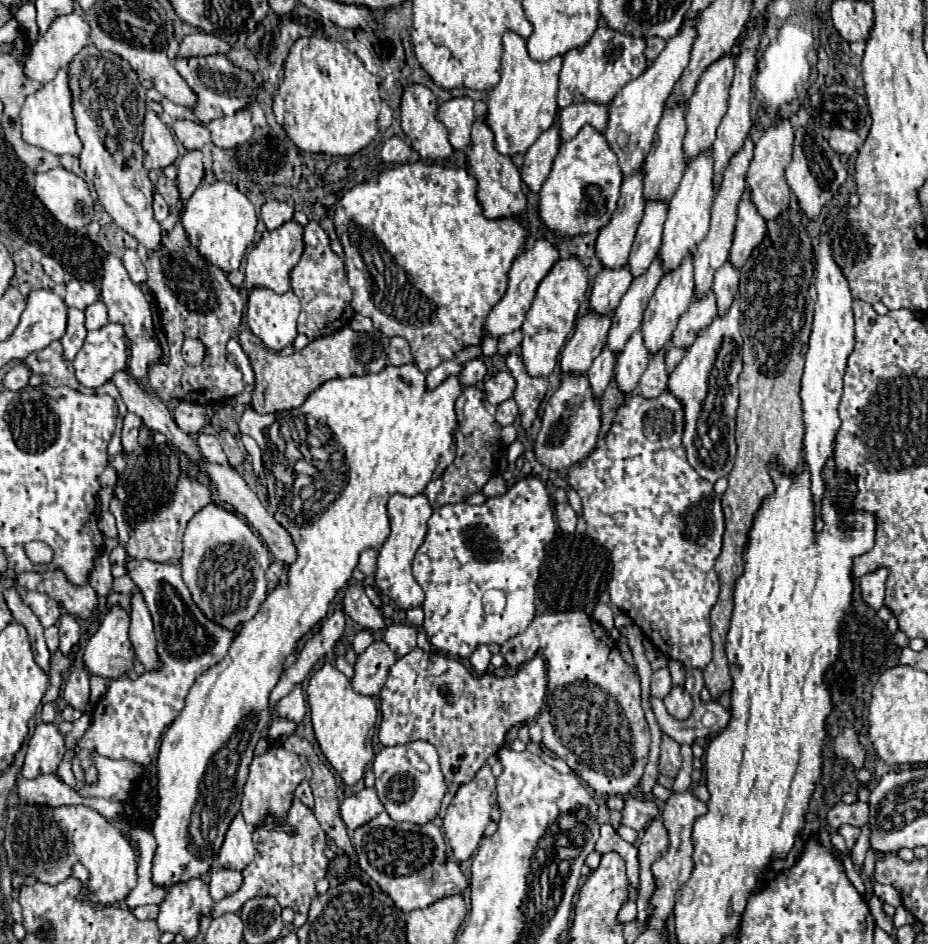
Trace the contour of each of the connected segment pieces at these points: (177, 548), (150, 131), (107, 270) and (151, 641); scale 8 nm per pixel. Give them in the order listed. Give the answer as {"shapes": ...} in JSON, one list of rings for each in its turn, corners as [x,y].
{"shapes":[[[[180,477],[178,489],[174,493],[174,499],[154,511],[152,515],[138,517],[136,525],[130,529],[130,543],[128,543],[128,559],[152,559],[152,561],[170,561],[170,559],[180,559],[182,555],[182,535],[186,531],[188,519],[192,519],[204,505],[210,503],[210,491],[200,485],[198,481],[190,477]]],[[[148,109],[146,117],[144,117],[142,147],[146,153],[146,157],[144,157],[146,169],[168,167],[178,157],[172,131],[164,125],[164,121],[152,109]]],[[[108,253],[104,257],[104,273],[102,273],[102,283],[100,283],[100,295],[102,301],[108,307],[108,321],[112,323],[122,323],[126,337],[130,341],[130,373],[134,379],[142,379],[148,373],[148,365],[156,359],[162,359],[162,349],[158,347],[158,339],[154,335],[154,325],[152,325],[152,315],[150,315],[150,305],[144,299],[142,289],[130,281],[122,261],[118,259],[116,253]]],[[[132,593],[132,611],[130,611],[130,641],[134,645],[136,657],[144,663],[146,669],[158,667],[158,655],[154,651],[156,637],[152,629],[152,617],[148,613],[148,607],[144,605],[142,593]]]]}

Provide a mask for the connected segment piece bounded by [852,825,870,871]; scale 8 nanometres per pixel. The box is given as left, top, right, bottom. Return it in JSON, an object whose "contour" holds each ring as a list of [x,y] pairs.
{"contour":[[[864,825],[862,833],[860,833],[860,837],[858,837],[858,841],[856,841],[854,849],[852,849],[852,861],[854,861],[856,871],[860,871],[860,867],[864,863],[864,855],[868,851],[868,837],[870,837],[870,829],[868,829],[868,825]]]}

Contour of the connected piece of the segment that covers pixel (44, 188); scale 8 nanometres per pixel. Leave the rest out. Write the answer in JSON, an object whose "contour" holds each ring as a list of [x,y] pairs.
{"contour":[[[64,167],[36,175],[36,197],[68,229],[78,231],[94,219],[94,201],[82,177]]]}

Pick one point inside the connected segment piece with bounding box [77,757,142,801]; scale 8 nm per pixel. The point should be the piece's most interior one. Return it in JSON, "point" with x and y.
{"point":[116,779]}

